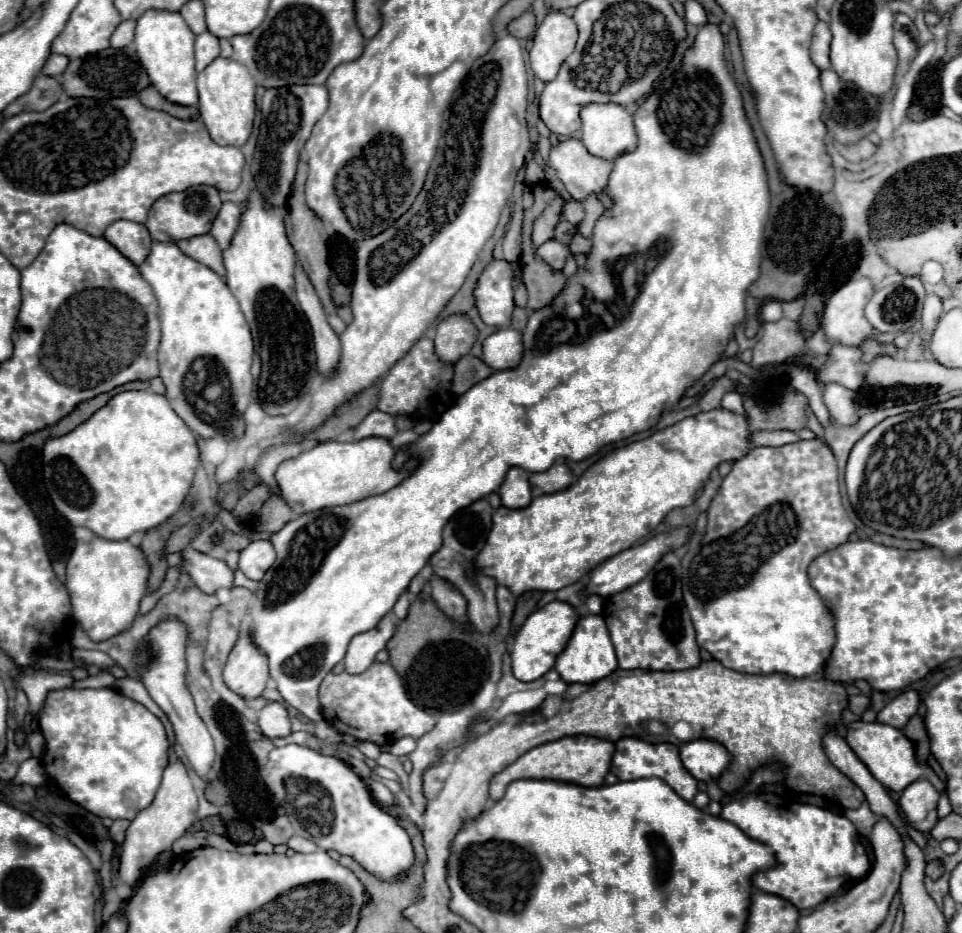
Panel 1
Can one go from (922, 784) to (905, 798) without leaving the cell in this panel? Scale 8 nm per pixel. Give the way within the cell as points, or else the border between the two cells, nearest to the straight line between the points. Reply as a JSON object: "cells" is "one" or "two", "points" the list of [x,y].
{"cells":"one","points":[[913,794]]}

